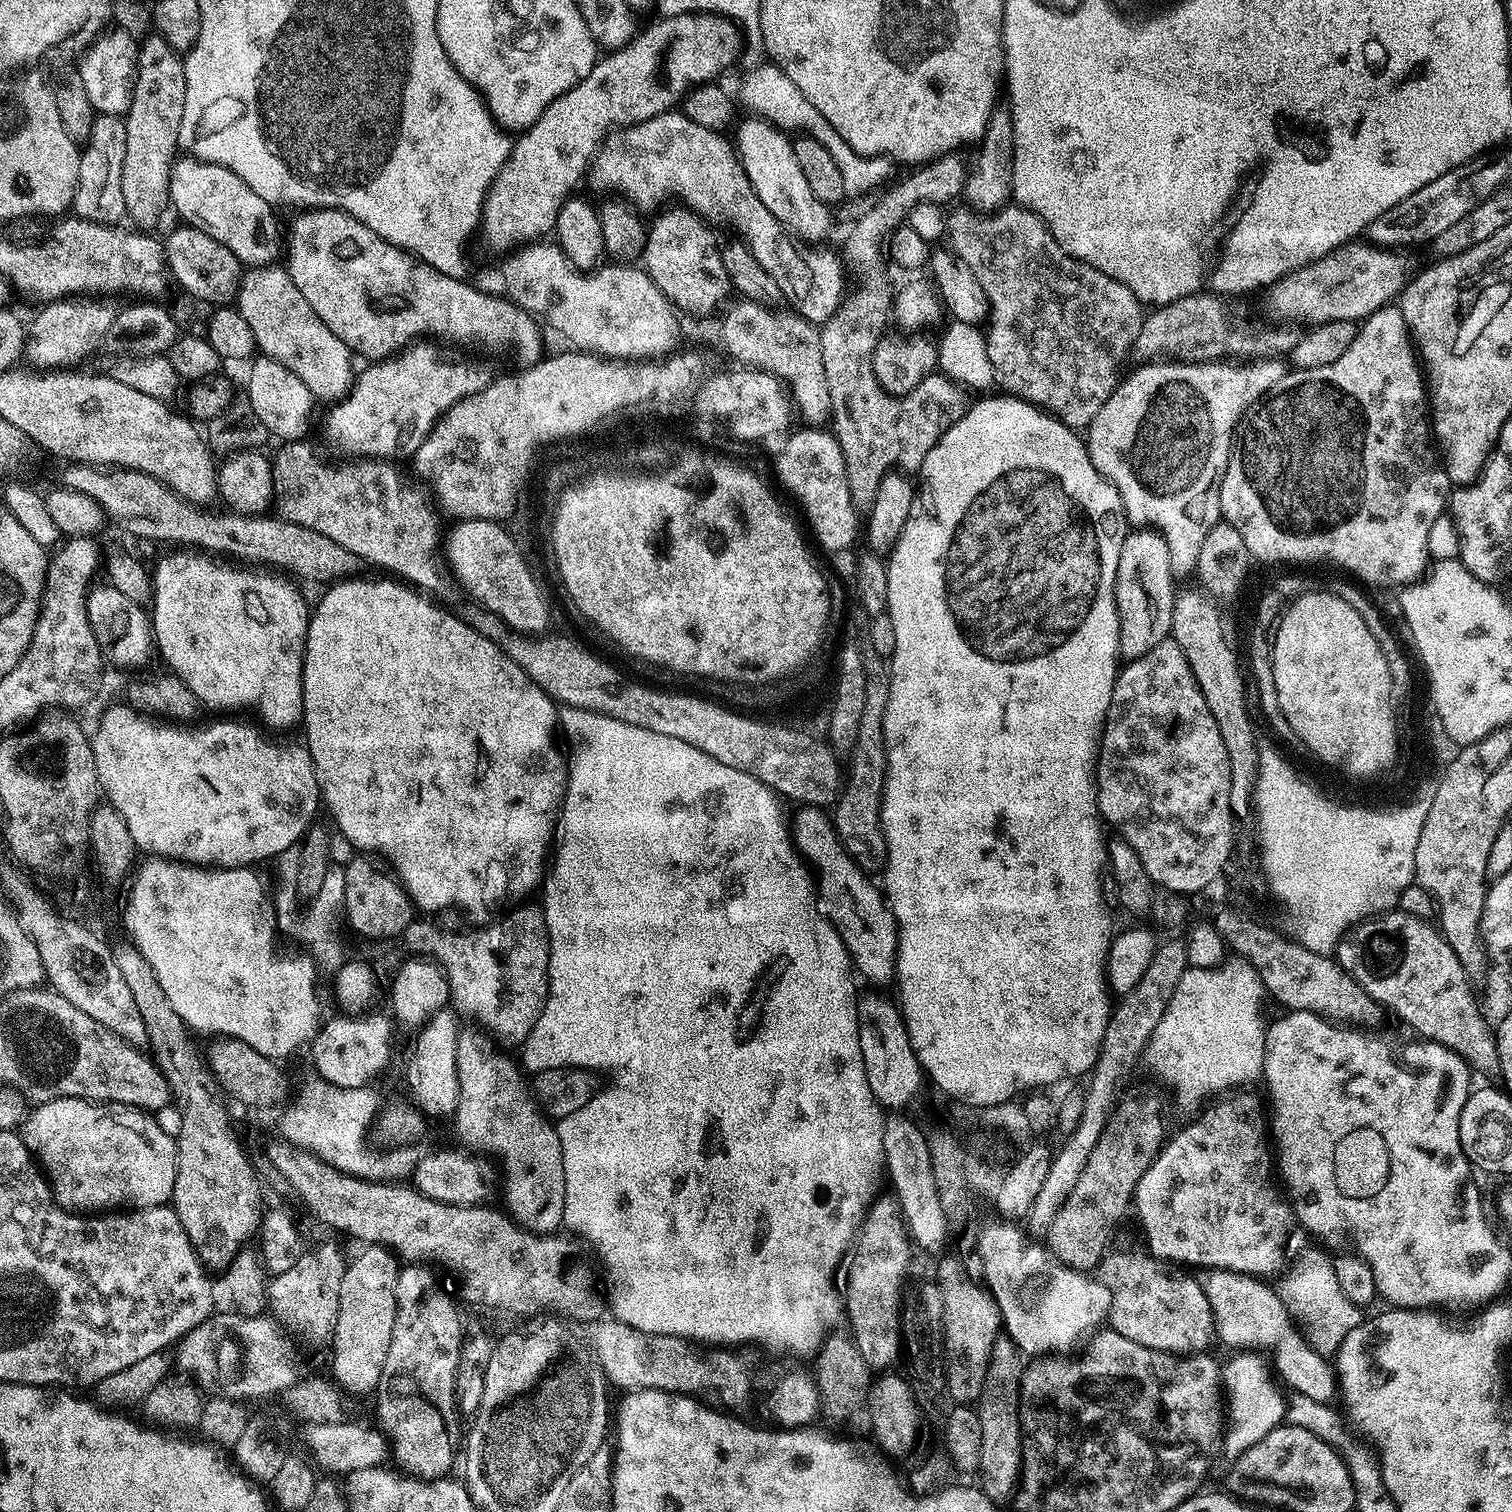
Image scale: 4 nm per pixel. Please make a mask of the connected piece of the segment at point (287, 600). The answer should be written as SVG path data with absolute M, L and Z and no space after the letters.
M172 550L176 552L172 552L169 554L169 556L164 556L161 558L160 561L156 564L156 570L154 568L154 571L151 573L152 578L152 600L150 603L150 619L152 621L152 634L154 637L154 648L155 651L158 653L158 656L161 656L162 659L165 660L166 663L168 663L167 671L171 673L171 675L177 676L178 678L182 678L182 682L186 682L186 686L190 686L190 690L194 690L194 694L200 699L201 705L205 709L208 708L217 708L217 713L220 714L240 714L240 711L243 710L243 708L253 708L254 711L257 712L258 715L260 715L259 723L263 725L265 729L268 728L292 728L301 723L304 719L304 643L306 642L306 634L308 633L308 622L310 619L310 604L307 604L306 601L304 601L304 596L302 593L299 592L298 589L295 588L294 585L291 584L293 581L289 579L287 575L284 574L277 574L275 571L272 570L258 570L262 572L251 572L251 567L248 566L238 566L242 568L235 568L232 564L219 564L219 559L213 558L211 555L208 554L198 554L202 556L187 556L187 551L184 550Z

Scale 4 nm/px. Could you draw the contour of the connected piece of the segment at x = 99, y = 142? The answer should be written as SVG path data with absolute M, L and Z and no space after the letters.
M97 115L90 138L83 145L78 166L78 186L71 211L82 220L119 225L125 219L122 202L122 158L126 158L126 126L119 116Z

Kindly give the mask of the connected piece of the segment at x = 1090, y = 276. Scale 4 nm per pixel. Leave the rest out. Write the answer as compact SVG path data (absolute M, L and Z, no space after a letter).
M1005 206L999 212L991 214L977 214L971 210L963 211L954 216L954 232L956 228L954 251L962 258L962 262L966 262L966 266L970 266L970 270L974 270L974 278L978 278L978 282L982 285L982 290L988 299L990 323L986 328L988 337L986 354L990 354L990 366L994 366L996 384L999 387L1004 387L1001 389L1007 395L1017 396L1020 400L1026 401L1027 404L1033 404L1035 408L1048 412L1070 429L1087 429L1091 425L1094 414L1098 414L1098 410L1102 410L1106 398L1110 398L1113 388L1118 383L1116 370L1120 366L1120 359L1129 353L1134 338L1138 338L1138 330L1146 315L1140 299L1122 282L1107 277L1101 270L1095 269L1094 266L1090 266L1078 258L1071 257L1066 250L1062 250L1062 246L1058 246L1058 242L1053 238L1049 228L1044 225L1042 218L1028 208Z

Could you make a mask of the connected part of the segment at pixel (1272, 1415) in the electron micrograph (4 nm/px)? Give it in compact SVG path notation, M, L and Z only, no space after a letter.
M1241 1351L1233 1356L1236 1357L1222 1368L1222 1387L1226 1393L1224 1452L1239 1454L1285 1423L1286 1396L1280 1393L1281 1385L1274 1379L1273 1369L1267 1363L1264 1365L1263 1355Z

